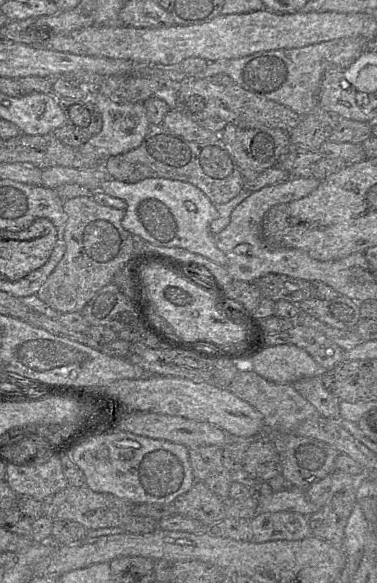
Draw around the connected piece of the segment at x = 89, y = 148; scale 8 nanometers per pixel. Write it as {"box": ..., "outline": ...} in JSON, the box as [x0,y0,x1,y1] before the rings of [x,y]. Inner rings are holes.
{"box":[78,95,150,160],"outline":[[[96,95],[94,105],[102,117],[102,129],[78,148],[80,153],[106,160],[111,156],[131,151],[142,143],[150,126],[144,103],[115,103],[103,95]]]}

